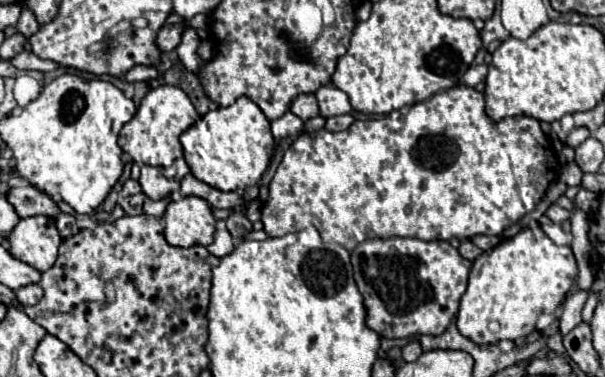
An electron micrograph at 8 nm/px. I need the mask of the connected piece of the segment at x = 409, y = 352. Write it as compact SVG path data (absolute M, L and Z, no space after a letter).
M410 341L410 343L402 349L402 359L404 359L404 361L414 361L414 359L418 359L420 355L422 355L422 347L420 347L418 341Z

